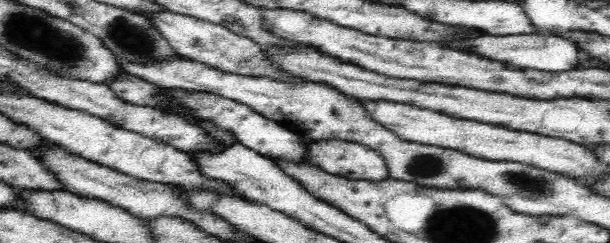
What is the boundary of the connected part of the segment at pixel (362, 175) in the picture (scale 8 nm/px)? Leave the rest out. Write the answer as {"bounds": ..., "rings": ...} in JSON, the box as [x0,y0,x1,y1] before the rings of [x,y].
{"bounds":[309,139,389,183],"rings":[[[329,139],[329,141],[310,141],[309,156],[315,166],[329,175],[336,175],[349,181],[370,181],[381,183],[389,179],[389,170],[383,156],[360,143]]]}

